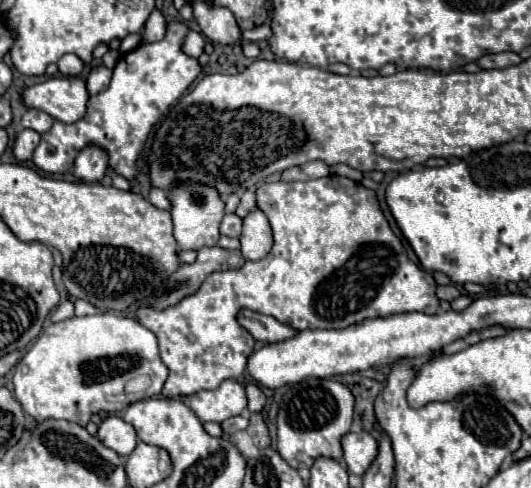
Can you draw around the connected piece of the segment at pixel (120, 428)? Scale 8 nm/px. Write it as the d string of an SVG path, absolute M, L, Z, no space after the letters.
M106 415L98 427L98 439L114 449L118 455L126 457L138 443L138 435L130 423L118 415Z

